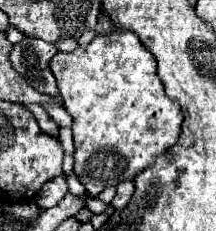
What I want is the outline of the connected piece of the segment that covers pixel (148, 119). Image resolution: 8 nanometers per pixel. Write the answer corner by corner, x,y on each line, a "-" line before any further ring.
110,32
96,36
86,48
76,48
68,54
58,52
50,60
50,70
56,76
58,90
64,100
66,112
72,116
74,136
74,172
88,196
98,196
106,186
132,180
138,176
154,156
162,154
176,144
182,126
182,108
176,100
170,100
156,74
154,56
142,46
138,36
130,32

